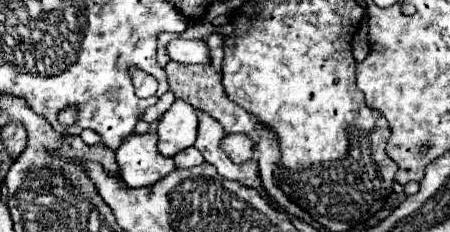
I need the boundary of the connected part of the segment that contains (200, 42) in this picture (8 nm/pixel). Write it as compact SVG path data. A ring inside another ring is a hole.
M175 39L167 45L169 59L179 63L197 63L209 65L211 63L211 49L205 39Z

